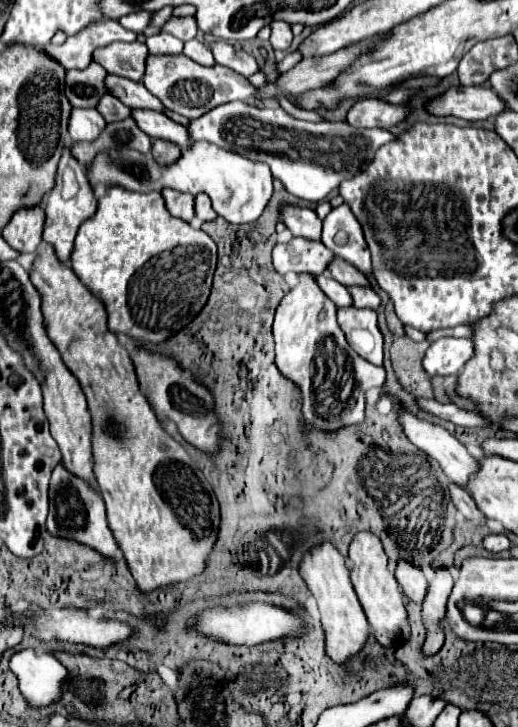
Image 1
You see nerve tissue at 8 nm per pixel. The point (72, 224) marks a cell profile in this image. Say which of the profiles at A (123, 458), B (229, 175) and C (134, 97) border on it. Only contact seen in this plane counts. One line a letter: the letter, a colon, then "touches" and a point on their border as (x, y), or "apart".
A: touches (56, 255)
B: touches (87, 177)
C: apart

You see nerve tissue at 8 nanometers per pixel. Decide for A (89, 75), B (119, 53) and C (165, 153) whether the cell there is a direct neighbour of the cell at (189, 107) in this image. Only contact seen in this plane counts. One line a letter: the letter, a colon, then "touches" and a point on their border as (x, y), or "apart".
A: apart
B: touches (145, 67)
C: apart

